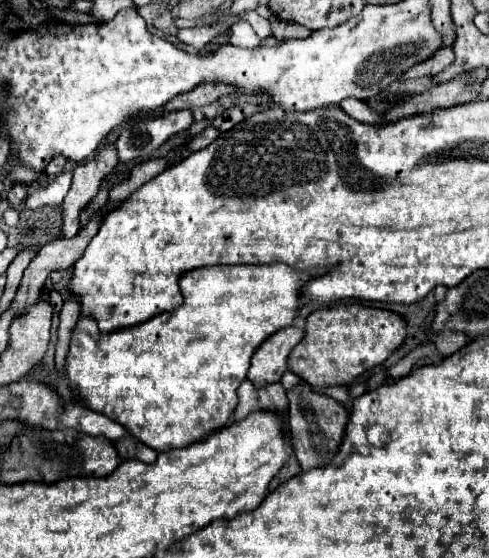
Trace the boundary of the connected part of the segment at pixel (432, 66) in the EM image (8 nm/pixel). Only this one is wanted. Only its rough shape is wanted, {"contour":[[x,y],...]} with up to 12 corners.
{"contour":[[451,48],[407,70],[407,78],[435,76],[453,60]]}

